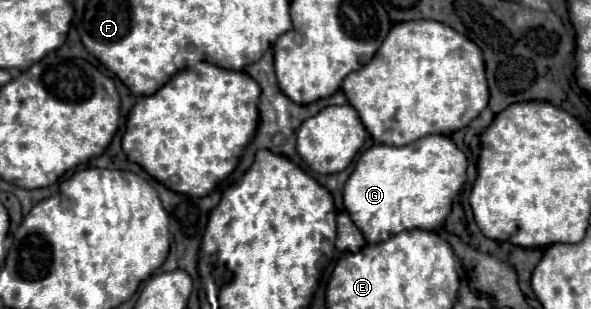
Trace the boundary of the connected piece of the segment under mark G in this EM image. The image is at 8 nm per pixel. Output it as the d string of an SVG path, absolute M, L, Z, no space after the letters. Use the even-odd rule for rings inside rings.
M425 135L415 143L403 147L373 145L365 153L361 153L355 171L345 183L345 191L343 191L345 209L351 215L353 223L357 223L357 227L365 235L367 243L381 243L391 235L407 229L437 231L451 211L453 197L459 193L459 189L467 179L465 171L467 171L467 157L445 135Z

